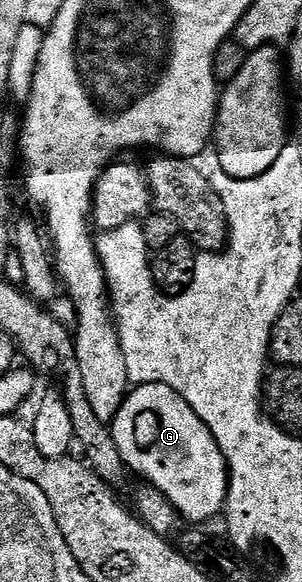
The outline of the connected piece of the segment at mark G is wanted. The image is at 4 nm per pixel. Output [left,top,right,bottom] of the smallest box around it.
[111,384,229,526]

